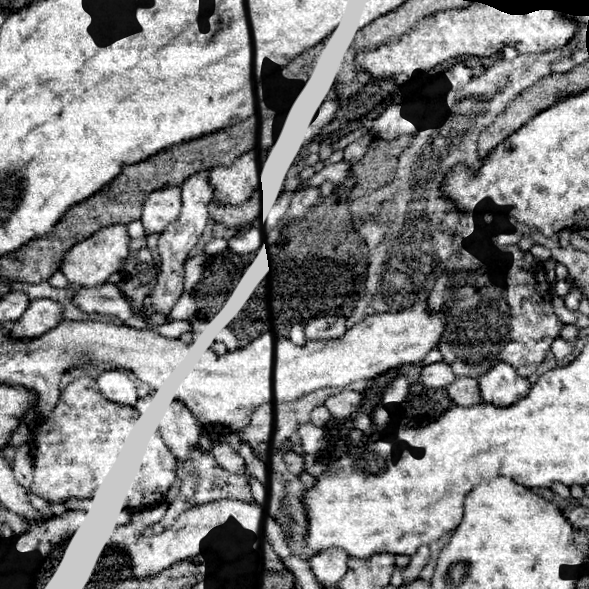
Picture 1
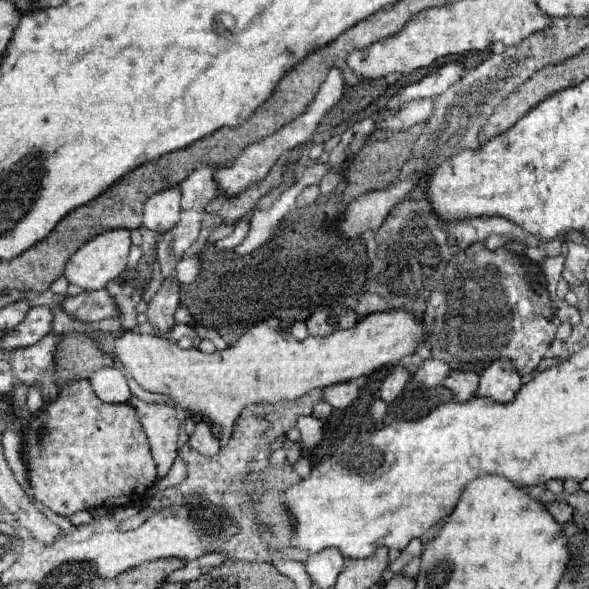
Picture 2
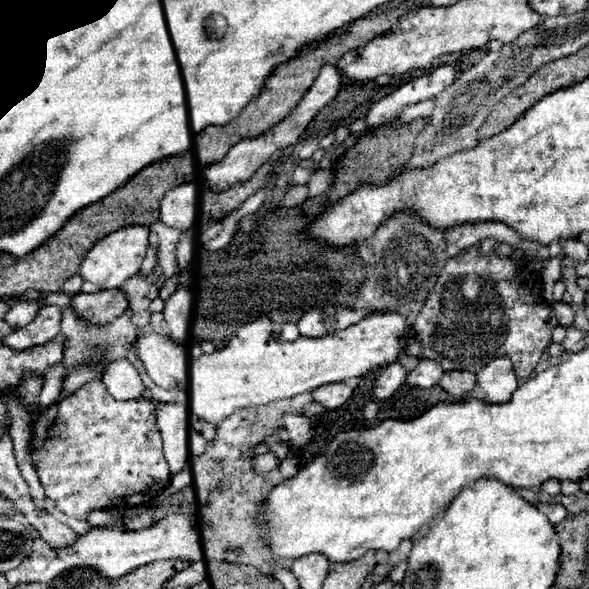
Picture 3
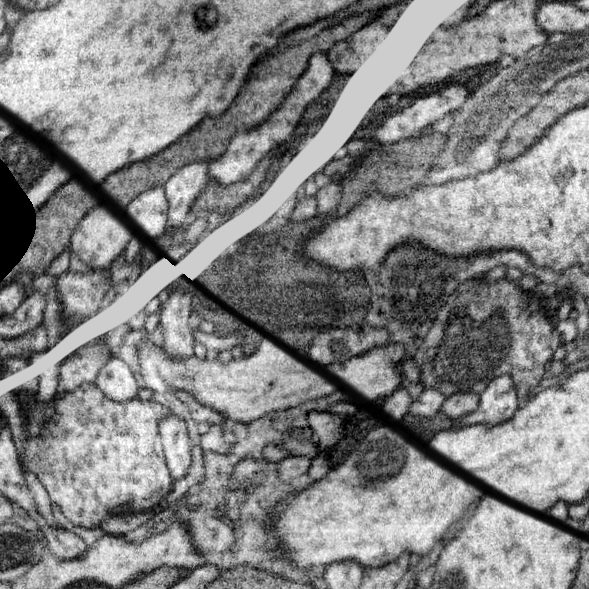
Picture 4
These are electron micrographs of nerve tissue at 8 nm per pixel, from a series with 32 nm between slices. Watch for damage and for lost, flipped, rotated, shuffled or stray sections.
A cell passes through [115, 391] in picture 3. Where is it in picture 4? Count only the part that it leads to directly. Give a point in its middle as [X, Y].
[117, 380]

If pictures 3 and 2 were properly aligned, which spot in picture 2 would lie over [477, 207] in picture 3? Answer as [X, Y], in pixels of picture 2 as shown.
[481, 206]

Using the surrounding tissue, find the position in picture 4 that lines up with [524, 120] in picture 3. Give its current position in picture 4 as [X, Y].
[541, 144]

